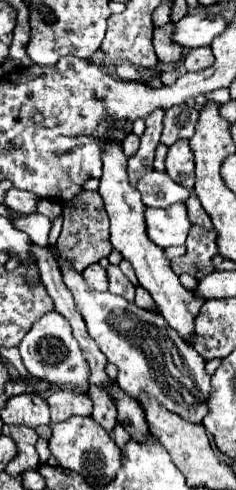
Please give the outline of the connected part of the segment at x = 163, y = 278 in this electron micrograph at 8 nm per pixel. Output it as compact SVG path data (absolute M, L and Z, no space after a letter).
M108 137L102 145L102 163L104 163L104 173L100 177L98 193L104 201L106 213L110 217L110 241L112 241L114 249L122 255L122 259L132 263L132 267L136 271L136 277L138 277L138 283L152 295L152 299L156 301L162 317L168 321L168 325L172 329L176 329L182 339L188 341L192 337L194 317L198 315L204 299L196 297L194 293L190 293L182 287L178 275L170 267L170 261L168 261L164 249L156 247L148 239L146 219L144 219L144 203L140 199L140 193L128 181L128 173L126 173L128 157L122 151L122 143Z

